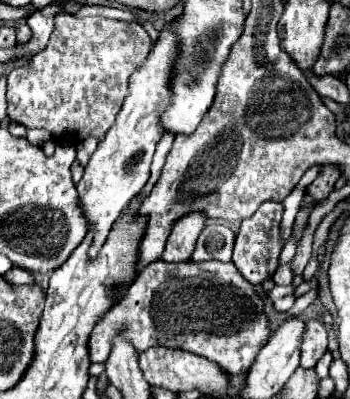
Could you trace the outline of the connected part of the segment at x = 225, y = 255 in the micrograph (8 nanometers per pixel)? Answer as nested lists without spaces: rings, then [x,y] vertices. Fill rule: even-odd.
[[[208,224],[198,238],[196,250],[190,260],[192,262],[206,262],[206,260],[230,262],[232,248],[234,248],[234,232],[226,226]]]

